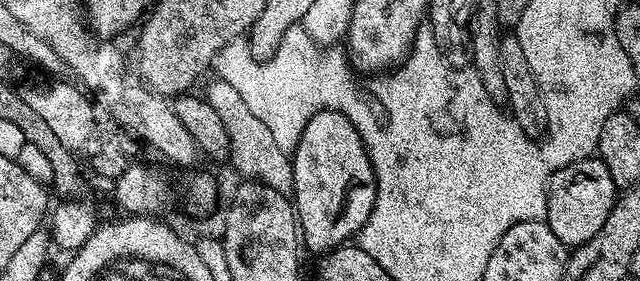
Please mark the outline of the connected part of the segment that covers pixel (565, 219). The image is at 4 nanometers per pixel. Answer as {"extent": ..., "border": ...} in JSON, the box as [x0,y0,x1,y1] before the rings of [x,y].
{"extent":[544,159,620,249],"border":[[[578,159],[564,165],[564,169],[560,169],[552,177],[549,209],[544,222],[568,249],[579,247],[592,241],[592,237],[596,237],[596,233],[604,229],[604,221],[608,221],[608,213],[612,213],[614,200],[619,194],[620,188],[602,159]]]}

